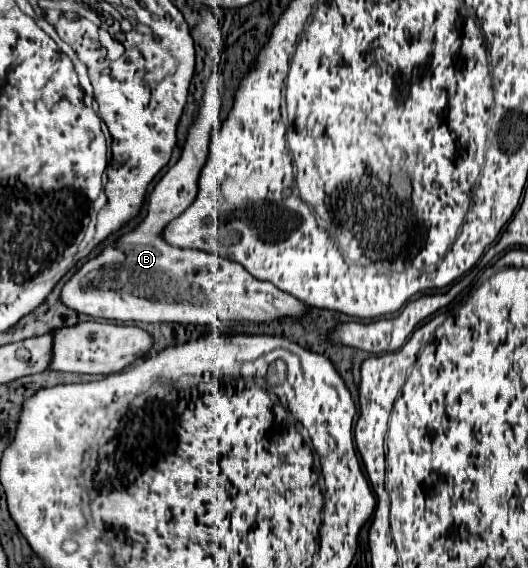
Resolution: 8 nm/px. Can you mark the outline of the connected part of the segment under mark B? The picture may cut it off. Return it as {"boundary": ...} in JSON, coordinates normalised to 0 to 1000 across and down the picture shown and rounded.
{"boundary":[[[394,153],[386,167],[386,188],[360,224],[356,248],[348,255],[341,283],[295,322],[292,336],[280,347],[280,375],[277,382],[239,414],[223,417],[212,431],[201,431],[182,452],[167,456],[117,505],[114,530],[144,548],[159,551],[182,562],[208,562],[208,565],[269,565],[269,569],[299,569],[299,565],[333,565],[333,569],[364,569],[364,572],[405,572],[409,565],[511,565],[530,558],[568,558],[580,551],[580,537],[564,530],[561,523],[530,512],[508,495],[492,495],[477,488],[455,463],[432,460],[424,452],[409,452],[394,442],[371,442],[371,438],[333,438],[311,428],[299,414],[307,403],[322,393],[322,386],[333,386],[345,379],[364,354],[371,350],[375,336],[375,312],[394,283],[398,269],[398,238],[413,217],[420,192],[413,153]]]}

